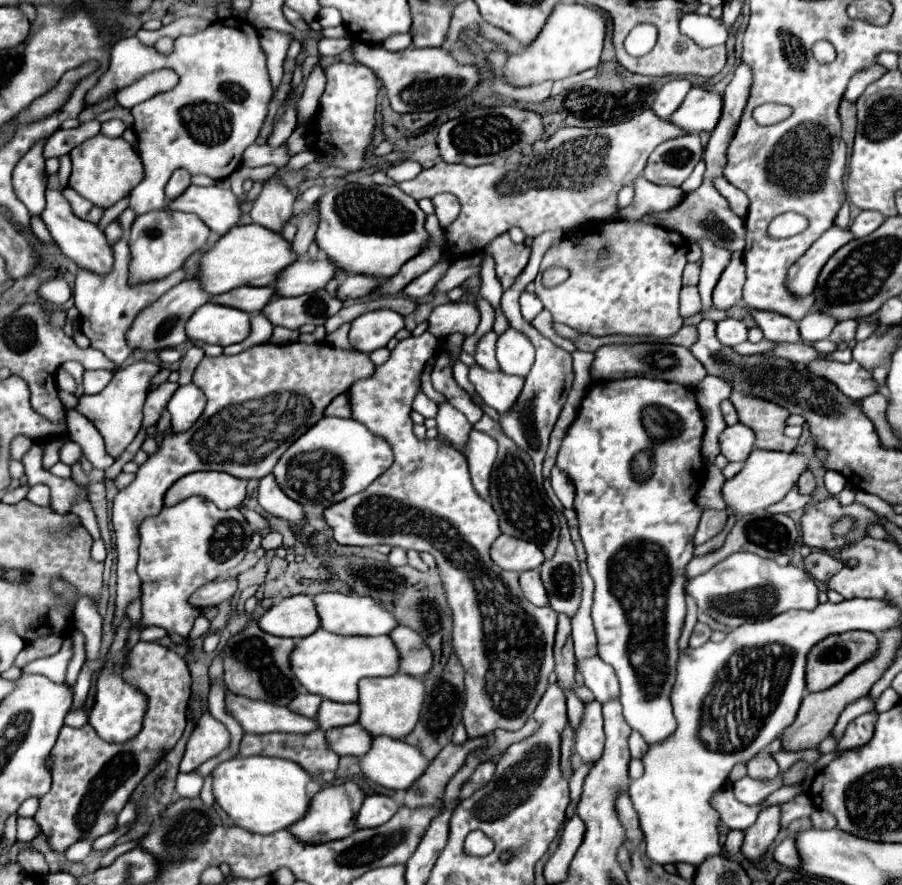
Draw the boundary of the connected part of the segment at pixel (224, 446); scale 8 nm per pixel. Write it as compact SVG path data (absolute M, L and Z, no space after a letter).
M261 344L237 356L205 356L193 374L193 382L207 396L203 414L193 428L181 434L169 432L159 448L139 466L131 486L121 490L113 500L113 528L119 554L117 612L113 628L117 628L125 616L127 604L141 596L141 580L135 572L139 524L143 518L161 512L165 492L173 482L201 470L221 470L243 480L267 476L273 472L281 454L323 418L329 402L347 392L355 380L371 376L373 370L375 364L367 354L341 350L329 344Z

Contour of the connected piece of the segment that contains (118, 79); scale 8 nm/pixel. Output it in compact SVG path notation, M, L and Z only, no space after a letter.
M227 18L213 22L207 30L195 36L181 36L175 40L175 52L169 56L159 54L155 48L149 48L141 44L137 38L123 38L119 40L111 50L111 68L101 76L95 88L87 92L87 106L97 104L97 92L117 92L121 88L127 88L141 76L171 68L177 72L179 82L175 88L161 92L153 98L149 98L145 104L137 104L133 108L135 116L135 134L139 138L139 156L145 166L143 180L131 190L129 208L133 208L137 214L145 214L151 210L161 210L165 204L163 188L175 168L187 168L191 174L207 174L213 180L225 180L239 168L243 160L243 150L251 146L263 126L263 120L267 116L267 104L273 96L273 86L267 74L265 66L265 54L259 46L257 30L243 18Z

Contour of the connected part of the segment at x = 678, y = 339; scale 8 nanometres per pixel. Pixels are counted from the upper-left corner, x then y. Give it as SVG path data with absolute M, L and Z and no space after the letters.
M683 326L675 336L667 338L667 342L671 344L681 345L681 346L691 346L693 342L696 342L698 338L697 327L696 326Z

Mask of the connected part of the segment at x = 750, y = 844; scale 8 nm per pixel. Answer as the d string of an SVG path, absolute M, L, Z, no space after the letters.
M771 806L759 814L757 822L751 828L745 830L745 842L741 854L747 860L761 862L761 858L767 854L767 850L771 848L771 844L779 834L779 820L781 820L779 806Z

